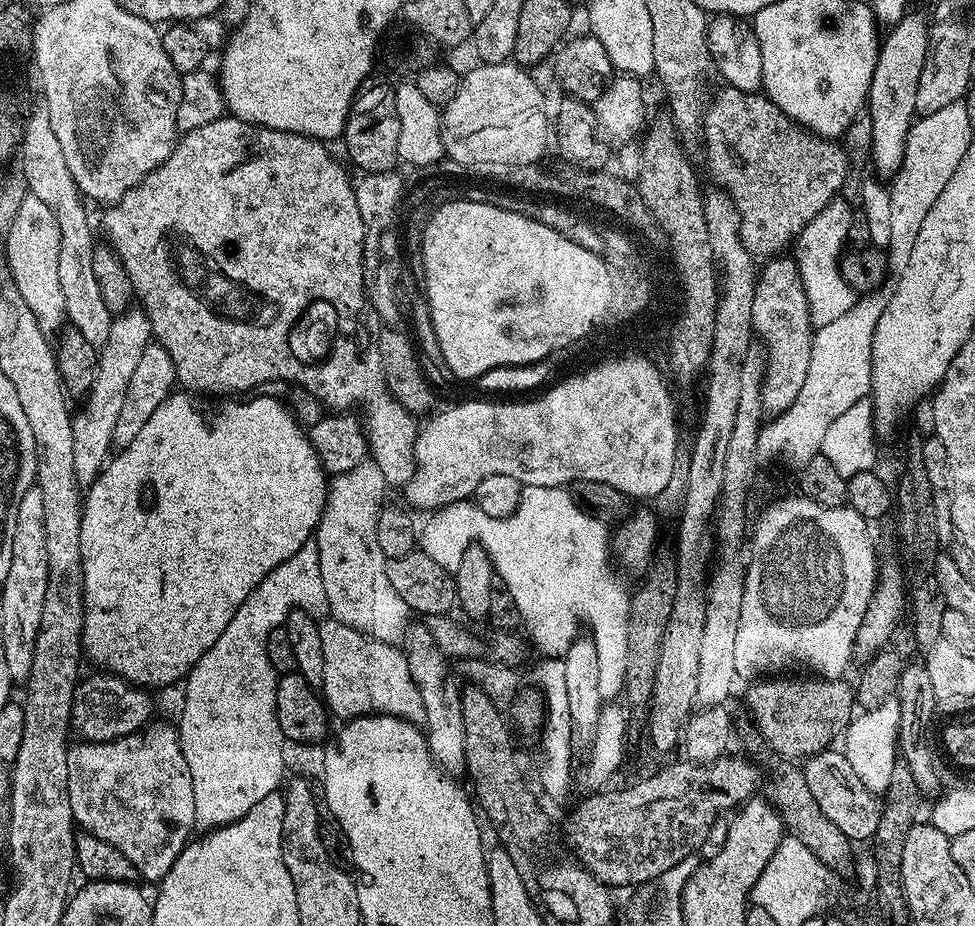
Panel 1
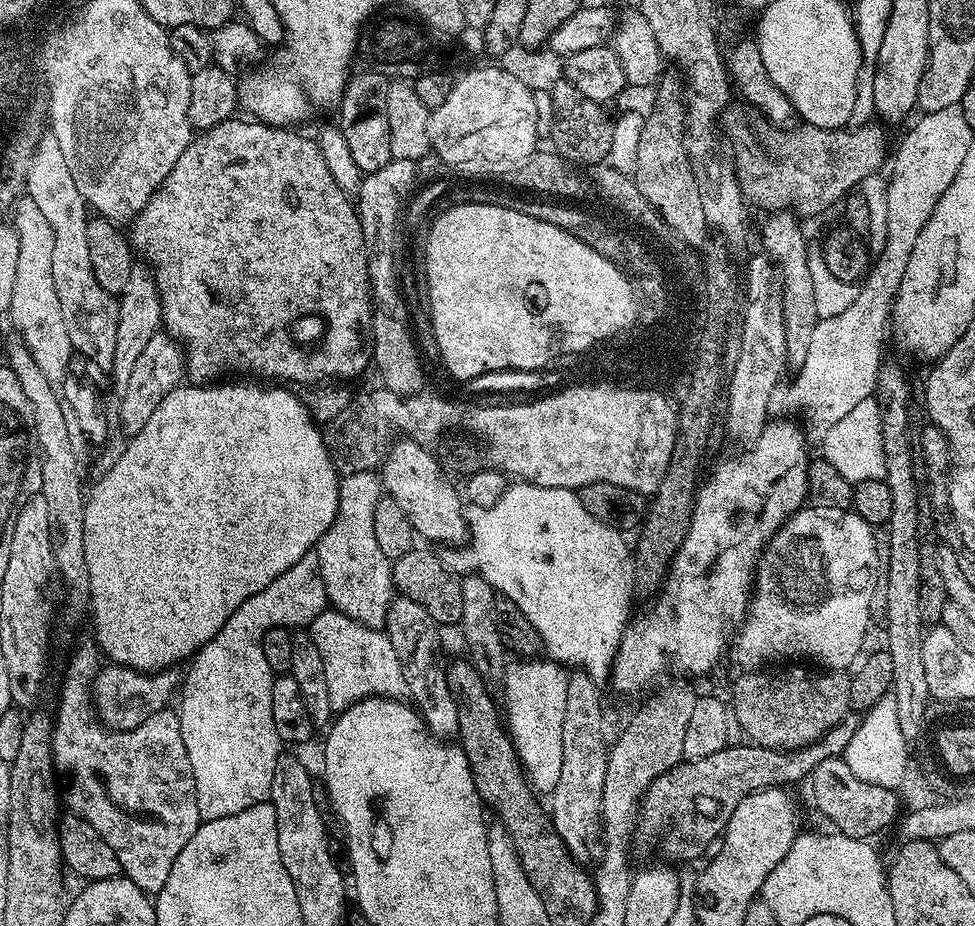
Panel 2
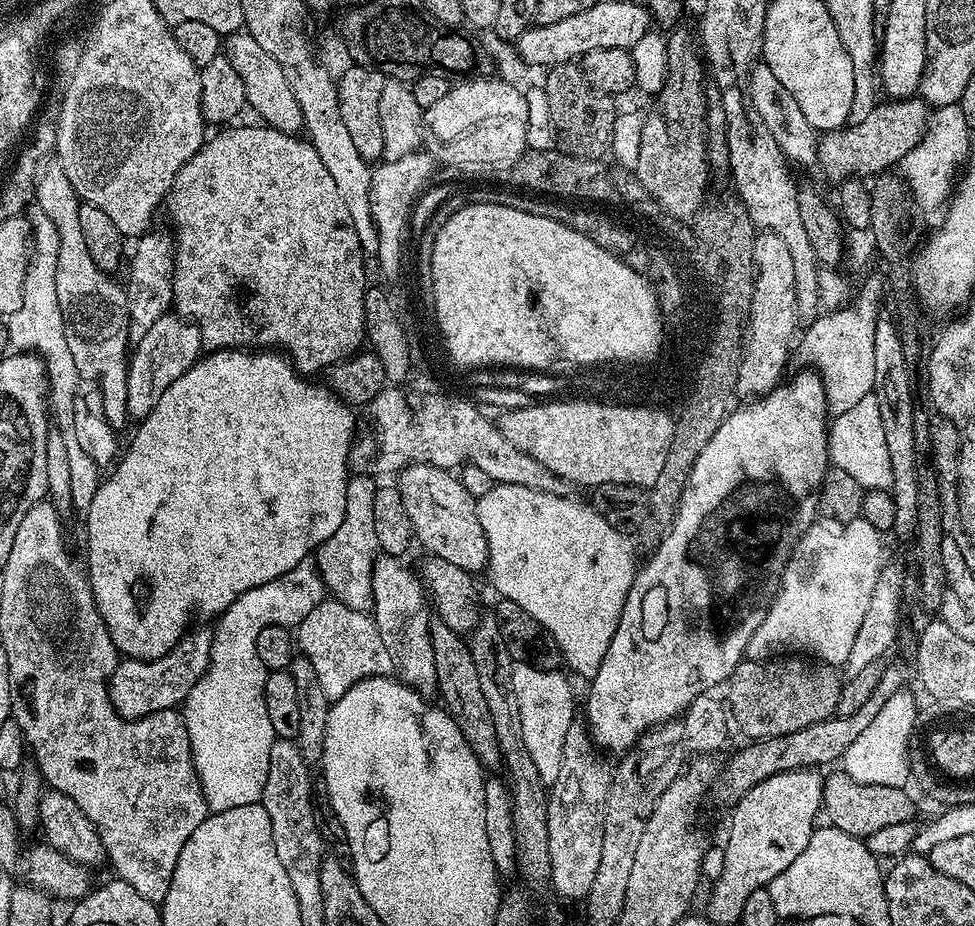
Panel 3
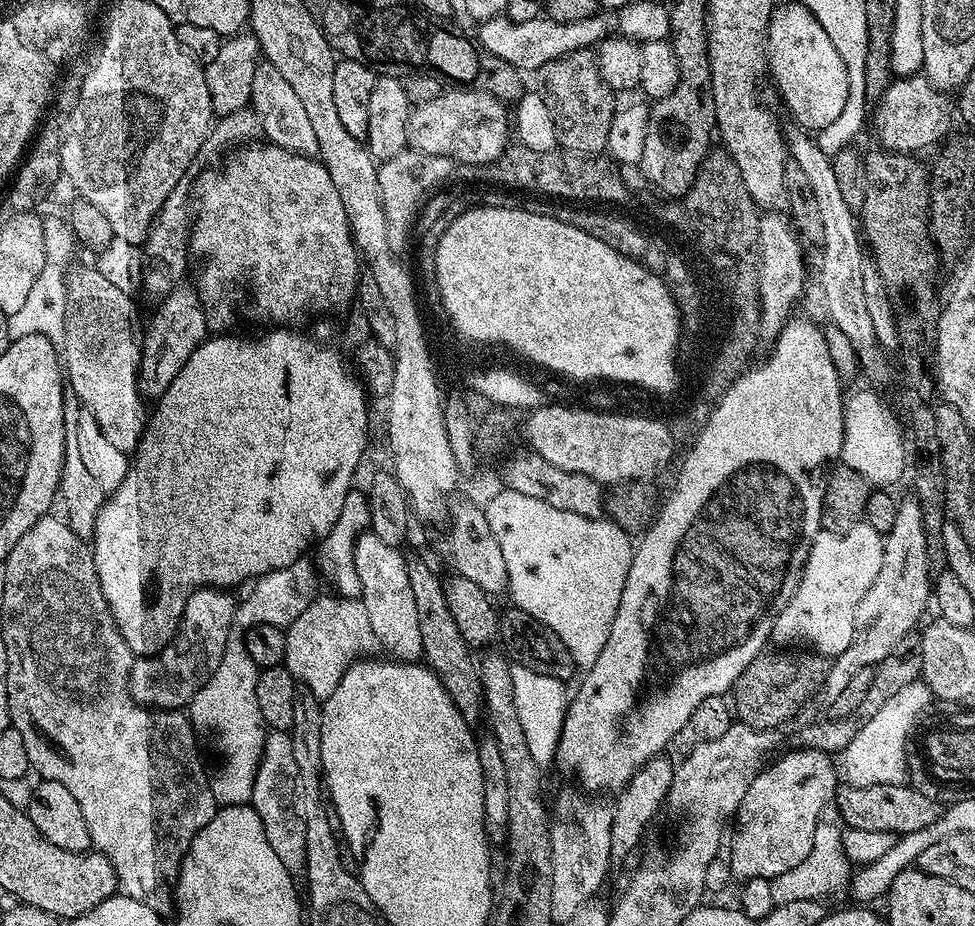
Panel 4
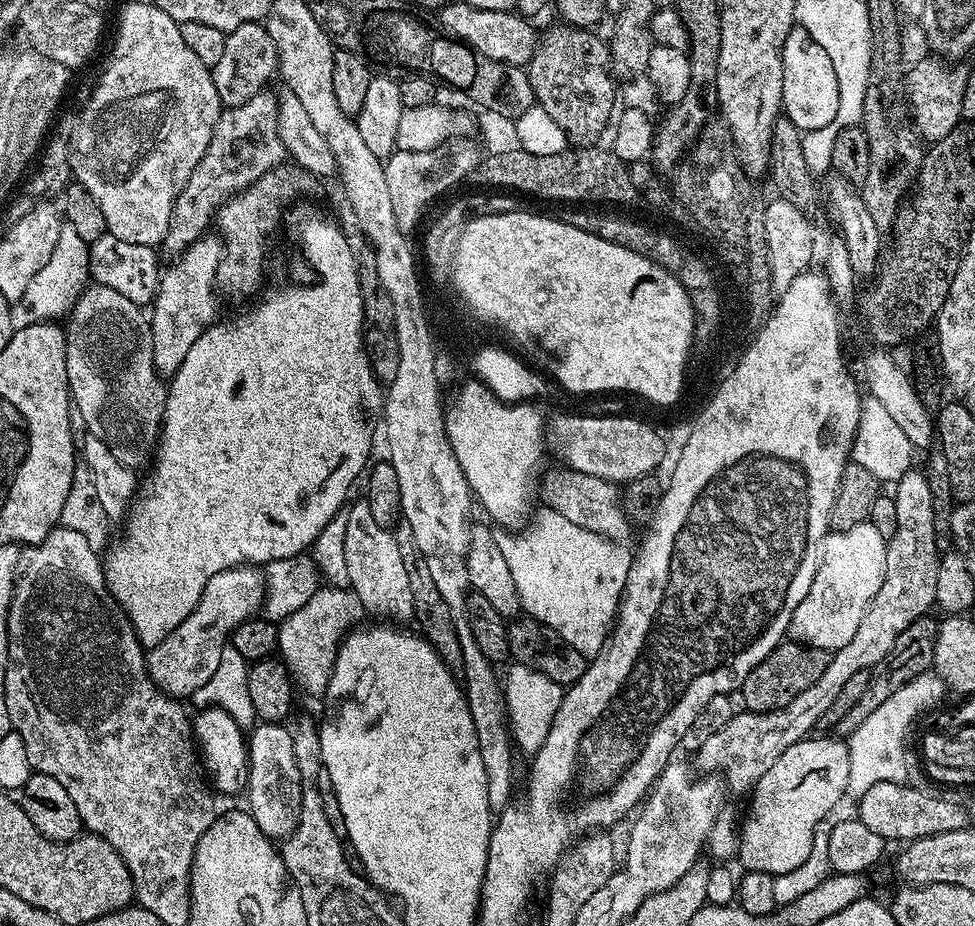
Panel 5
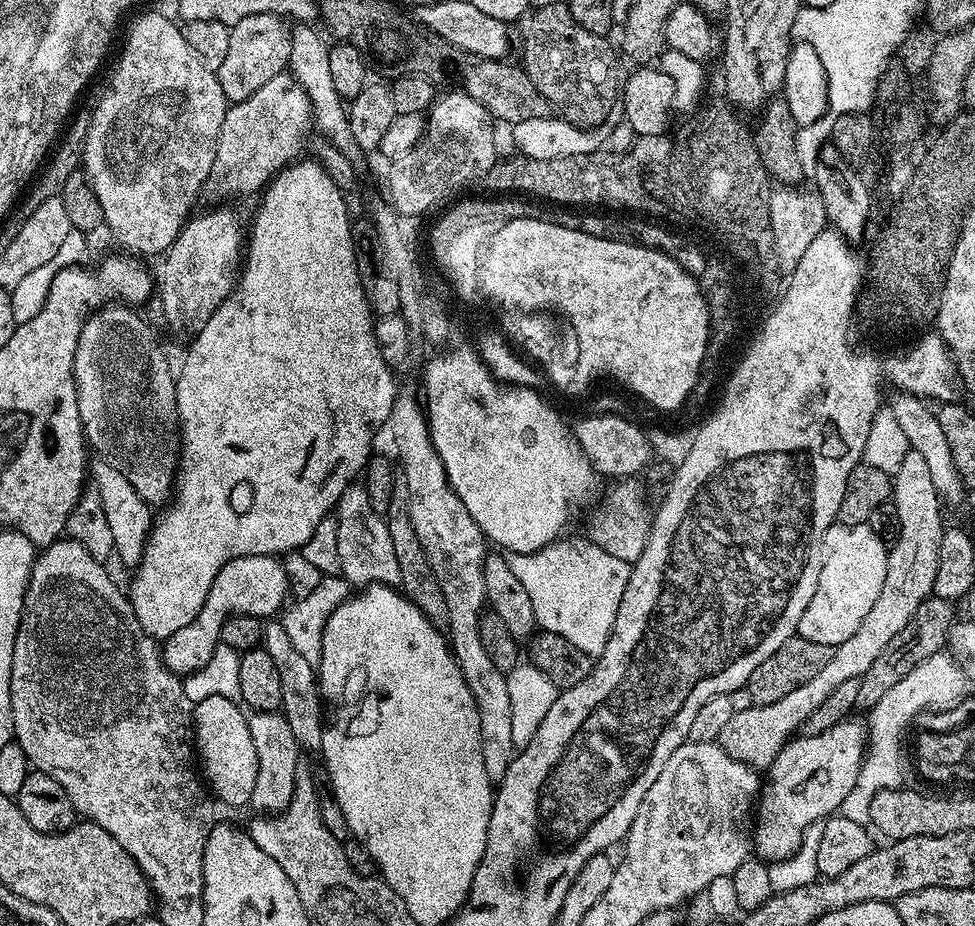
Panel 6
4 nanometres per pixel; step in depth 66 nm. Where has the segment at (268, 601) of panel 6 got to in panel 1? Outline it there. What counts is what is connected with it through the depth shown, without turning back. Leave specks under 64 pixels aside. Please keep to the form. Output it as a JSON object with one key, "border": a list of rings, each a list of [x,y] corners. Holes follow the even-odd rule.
{"border":[[[85,675],[77,683],[75,699],[72,701],[71,731],[75,735],[77,732],[80,735],[77,737],[81,741],[90,744],[101,744],[120,740],[124,736],[135,736],[153,719],[151,718],[153,693],[131,684],[121,676],[99,675],[88,677]]]}

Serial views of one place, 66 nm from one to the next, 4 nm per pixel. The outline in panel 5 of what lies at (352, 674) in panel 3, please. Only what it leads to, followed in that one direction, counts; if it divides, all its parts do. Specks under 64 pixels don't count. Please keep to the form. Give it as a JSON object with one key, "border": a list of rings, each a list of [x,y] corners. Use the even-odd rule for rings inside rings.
{"border":[[[322,586],[300,609],[294,610],[294,614],[290,614],[286,619],[279,621],[280,633],[276,643],[279,655],[284,663],[287,664],[291,675],[299,682],[299,685],[301,682],[310,695],[320,698],[327,692],[332,667],[336,661],[336,651],[340,649],[340,642],[344,639],[349,629],[359,625],[363,621],[360,619],[365,619],[365,616],[366,613],[362,602],[358,598],[358,594],[352,592],[351,587],[334,588]]]}

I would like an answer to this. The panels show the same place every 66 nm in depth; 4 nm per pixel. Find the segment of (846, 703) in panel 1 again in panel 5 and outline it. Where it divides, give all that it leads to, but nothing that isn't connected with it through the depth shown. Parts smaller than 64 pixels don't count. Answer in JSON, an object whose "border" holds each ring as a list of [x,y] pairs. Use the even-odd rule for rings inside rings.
{"border":[[[793,640],[781,641],[743,680],[740,691],[745,709],[750,712],[773,712],[774,709],[788,705],[822,676],[828,665],[829,655],[821,648],[799,644]]]}

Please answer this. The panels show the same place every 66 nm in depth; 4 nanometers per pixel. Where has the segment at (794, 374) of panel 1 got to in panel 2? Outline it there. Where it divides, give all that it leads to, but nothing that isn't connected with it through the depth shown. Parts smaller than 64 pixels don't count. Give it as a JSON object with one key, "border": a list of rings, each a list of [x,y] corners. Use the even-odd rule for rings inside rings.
{"border":[[[791,211],[773,212],[767,218],[769,220],[764,224],[764,244],[768,247],[767,255],[774,261],[780,277],[780,309],[786,326],[786,355],[789,365],[799,370],[810,354],[814,326],[820,321],[815,306],[813,279],[810,278],[810,244],[800,229],[801,221]]]}

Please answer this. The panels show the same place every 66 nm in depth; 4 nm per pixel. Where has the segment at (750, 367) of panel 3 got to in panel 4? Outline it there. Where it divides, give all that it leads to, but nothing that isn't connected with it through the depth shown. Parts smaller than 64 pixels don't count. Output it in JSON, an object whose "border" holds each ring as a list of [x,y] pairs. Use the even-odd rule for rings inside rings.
{"border":[[[776,210],[769,211],[768,214],[772,220],[764,220],[764,228],[760,228],[760,244],[764,244],[764,312],[760,315],[759,339],[772,342],[795,313],[792,311],[804,292],[804,279],[807,278],[808,272],[804,269],[806,248],[792,220]]]}

